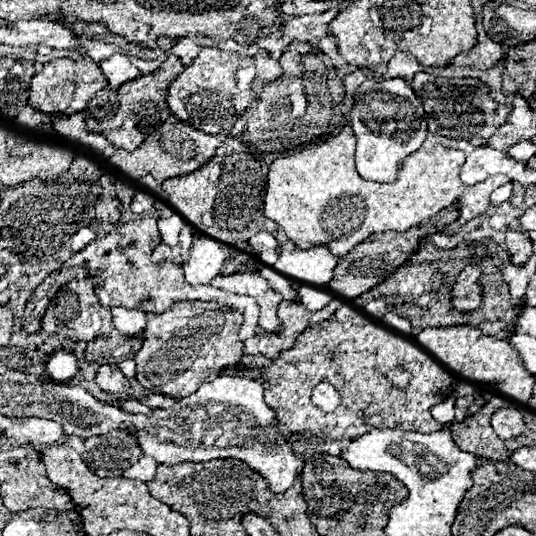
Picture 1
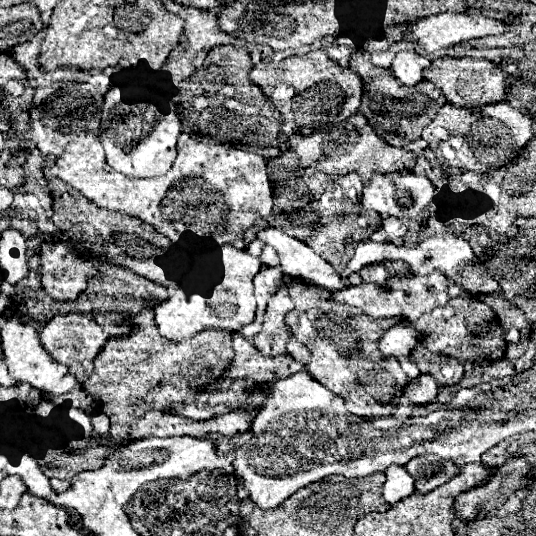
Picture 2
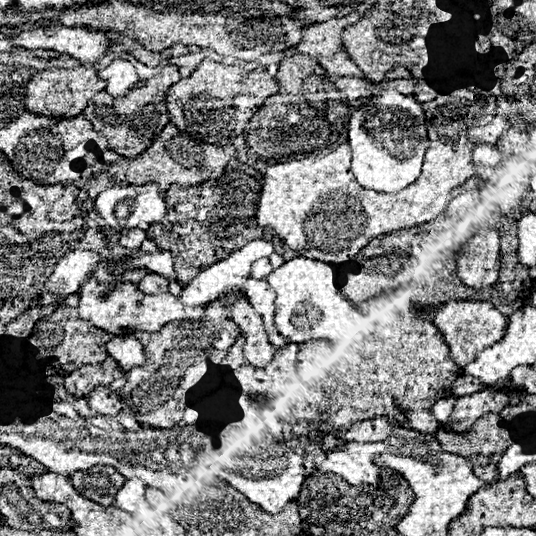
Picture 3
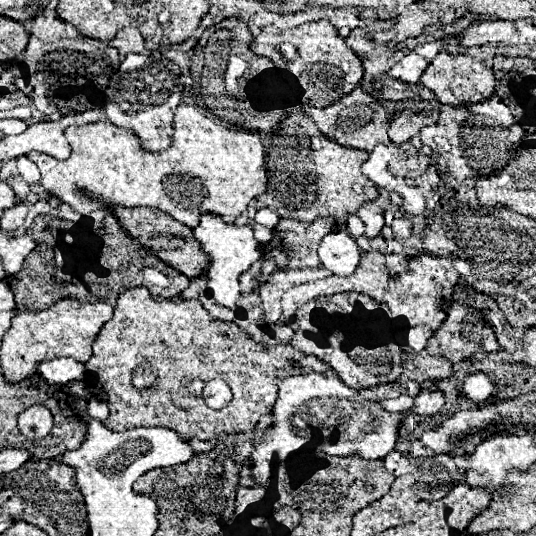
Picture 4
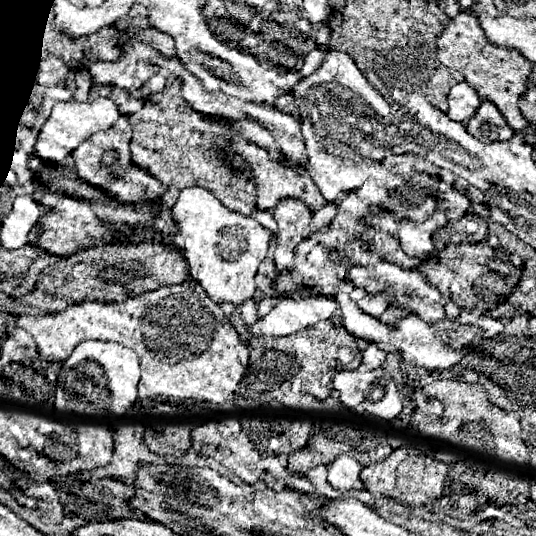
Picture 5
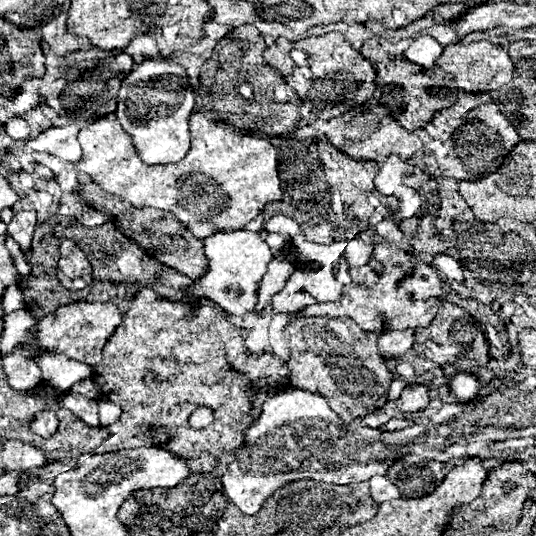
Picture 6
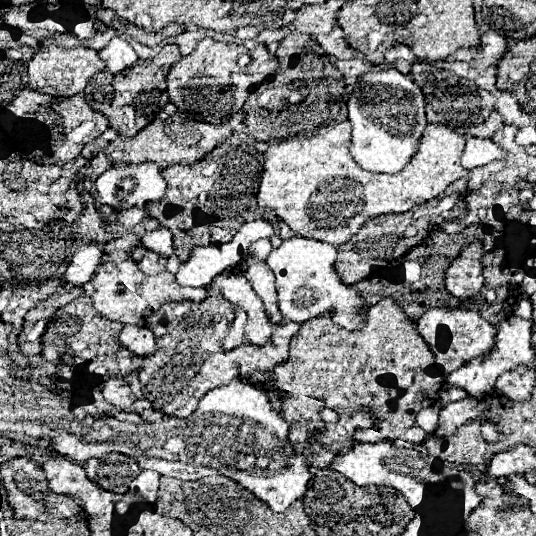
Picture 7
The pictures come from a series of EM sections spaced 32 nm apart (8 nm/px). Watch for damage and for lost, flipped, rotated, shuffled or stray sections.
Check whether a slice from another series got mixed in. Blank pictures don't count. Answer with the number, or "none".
none

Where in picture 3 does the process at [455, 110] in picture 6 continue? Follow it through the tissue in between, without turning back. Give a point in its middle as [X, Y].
[48, 151]

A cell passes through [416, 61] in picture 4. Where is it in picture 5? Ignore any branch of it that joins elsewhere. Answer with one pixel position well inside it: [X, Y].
[344, 472]

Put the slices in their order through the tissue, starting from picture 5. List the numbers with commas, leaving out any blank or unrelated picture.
5, 2, 3, 7, 6, 1, 4

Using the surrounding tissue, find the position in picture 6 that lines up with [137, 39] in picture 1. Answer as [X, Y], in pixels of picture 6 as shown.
[407, 20]

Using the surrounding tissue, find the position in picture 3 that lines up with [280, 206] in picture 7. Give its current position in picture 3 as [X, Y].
[281, 224]

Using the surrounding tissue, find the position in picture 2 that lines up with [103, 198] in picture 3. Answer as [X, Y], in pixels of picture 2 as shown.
[425, 185]

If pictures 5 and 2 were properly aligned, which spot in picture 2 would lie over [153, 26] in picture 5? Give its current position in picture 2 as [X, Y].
[80, 475]

